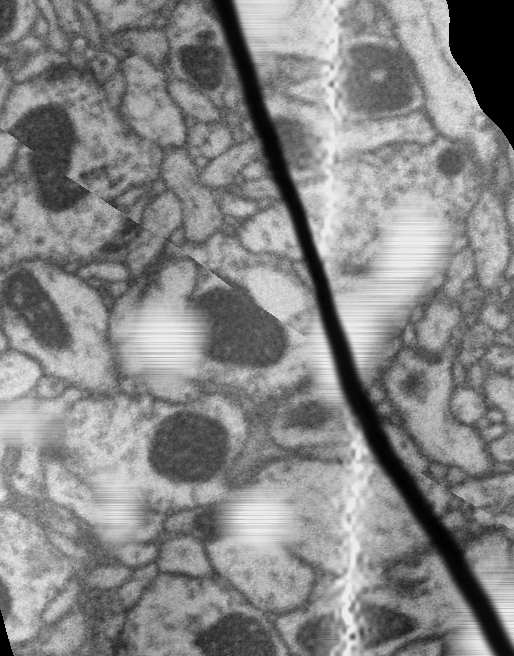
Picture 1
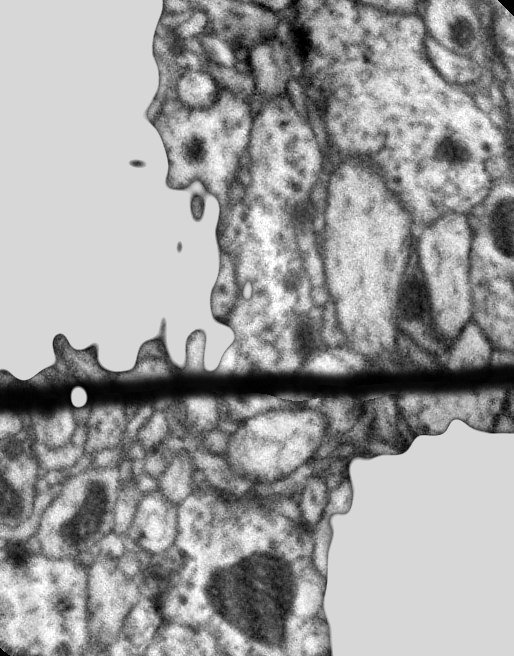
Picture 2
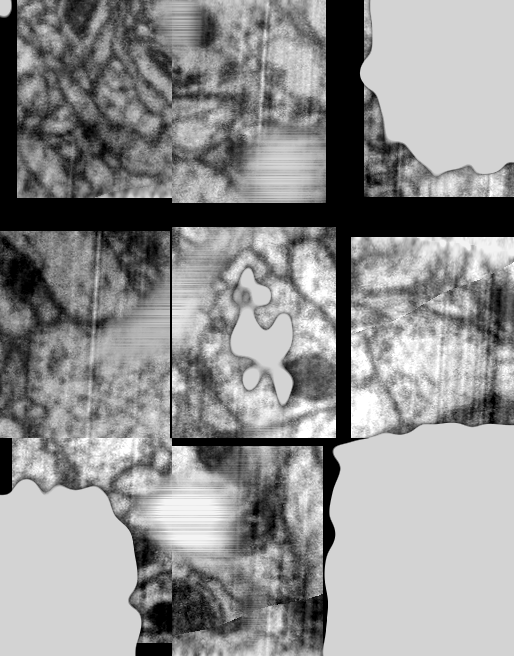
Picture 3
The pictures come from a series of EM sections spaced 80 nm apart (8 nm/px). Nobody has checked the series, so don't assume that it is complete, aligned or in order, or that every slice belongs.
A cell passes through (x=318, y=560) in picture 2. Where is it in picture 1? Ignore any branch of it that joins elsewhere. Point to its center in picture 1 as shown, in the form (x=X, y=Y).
(x=50, y=316)

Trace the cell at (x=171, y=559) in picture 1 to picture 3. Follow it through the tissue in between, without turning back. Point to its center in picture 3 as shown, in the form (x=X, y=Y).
(x=271, y=242)

